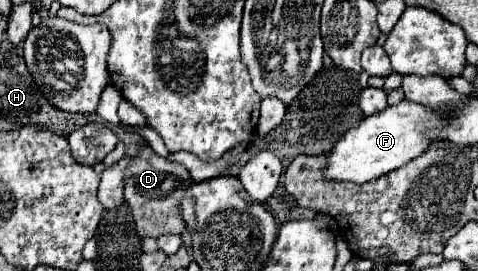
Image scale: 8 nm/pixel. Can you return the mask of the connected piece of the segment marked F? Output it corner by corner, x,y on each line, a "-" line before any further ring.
401,101
397,105
387,107
381,115
365,117
355,127
345,131
345,135
331,147
327,167
323,169
323,177
329,181
351,181
351,183
367,183
373,181
393,169
399,169
403,163
419,157
433,141
431,137
447,123
443,115
437,115
417,103

